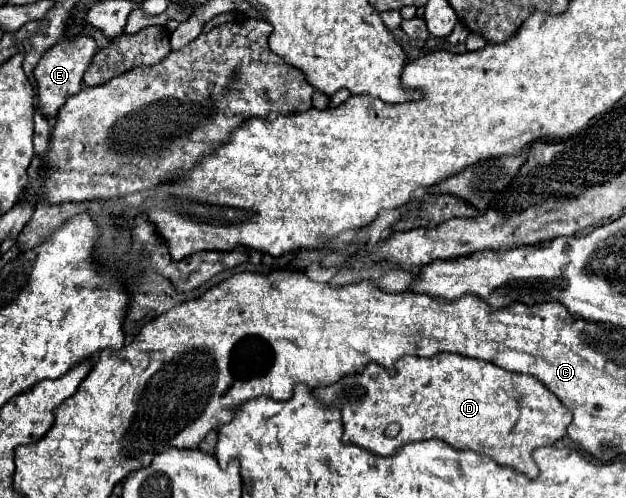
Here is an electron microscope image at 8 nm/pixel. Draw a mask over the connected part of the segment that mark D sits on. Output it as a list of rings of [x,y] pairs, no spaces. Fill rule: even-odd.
[[[437,353],[429,359],[425,357],[401,357],[393,363],[395,373],[389,369],[369,365],[361,375],[341,379],[329,387],[317,389],[315,395],[335,405],[339,403],[343,409],[343,425],[345,425],[345,443],[355,443],[363,449],[391,455],[407,441],[423,441],[423,439],[443,439],[455,449],[473,449],[485,457],[495,459],[501,465],[509,465],[529,479],[535,479],[539,473],[537,463],[531,453],[539,447],[553,445],[555,441],[567,435],[567,427],[571,423],[571,411],[533,375],[511,373],[495,367],[489,361],[479,361],[471,357],[463,357],[459,353]],[[391,423],[401,425],[401,433],[397,437],[387,437],[385,429]]]

